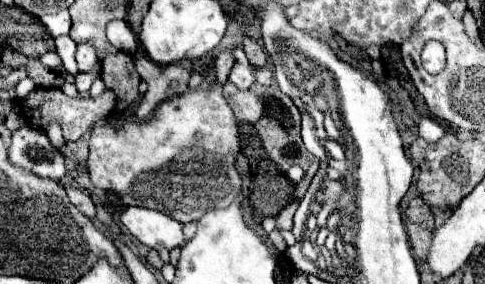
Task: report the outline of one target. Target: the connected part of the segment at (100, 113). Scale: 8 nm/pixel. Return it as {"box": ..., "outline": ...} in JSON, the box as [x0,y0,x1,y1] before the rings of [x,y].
{"box":[23,89,117,141],"outline":[[[35,89],[23,101],[23,113],[31,117],[31,123],[37,127],[47,127],[51,121],[61,123],[65,141],[77,141],[87,129],[91,129],[99,119],[105,119],[115,109],[117,97],[111,89],[105,89],[99,97],[67,97],[61,89]]]}

